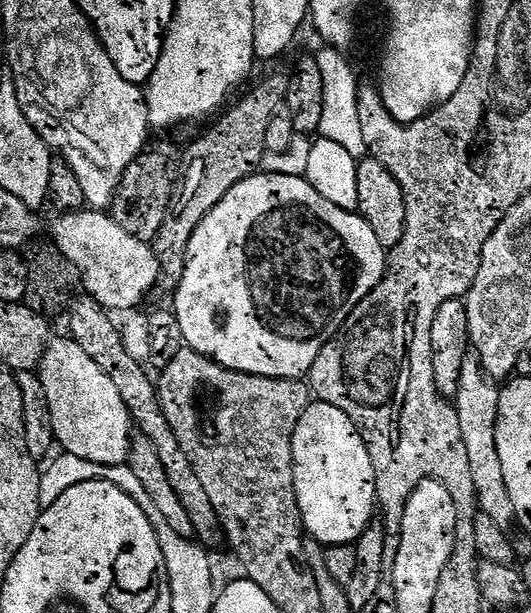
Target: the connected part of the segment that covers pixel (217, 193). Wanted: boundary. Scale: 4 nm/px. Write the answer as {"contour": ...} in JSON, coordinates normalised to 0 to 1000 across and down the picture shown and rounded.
{"contour":[[[508,124],[495,137],[486,137],[443,176],[433,178],[426,189],[414,196],[405,194],[395,210],[367,232],[358,241],[358,276],[350,281],[350,295],[341,295],[339,312],[322,338],[320,351],[315,352],[309,369],[298,377],[298,387],[286,395],[290,411],[298,416],[298,436],[307,452],[322,450],[328,460],[343,455],[343,442],[350,439],[350,416],[354,414],[354,395],[362,395],[362,382],[369,382],[369,369],[384,362],[392,347],[409,336],[460,290],[480,285],[495,272],[493,259],[503,259],[501,220],[505,206],[525,188],[524,176],[540,168],[546,153],[546,124]]]}

